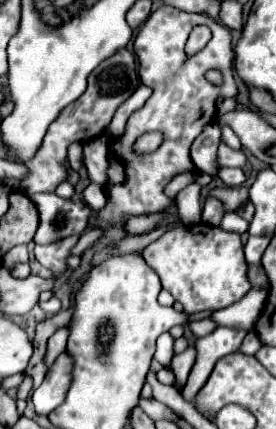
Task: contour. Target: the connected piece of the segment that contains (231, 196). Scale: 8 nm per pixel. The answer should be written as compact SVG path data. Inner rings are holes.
M214 187L208 193L210 197L218 199L224 207L224 213L234 213L242 205L248 203L248 189L246 187Z

